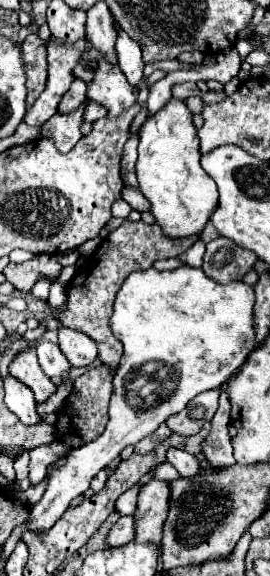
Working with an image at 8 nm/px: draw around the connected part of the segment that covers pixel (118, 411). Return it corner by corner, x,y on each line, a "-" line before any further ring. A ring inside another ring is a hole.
180,266
170,272
158,272
154,268
144,270
144,272
132,272
122,284
122,288
118,290
118,296
114,302
114,314
110,318
110,330
124,344
124,354
112,378
114,392
112,392
110,406
108,406
106,430
94,442
70,450
66,456
66,462
50,472
44,496
40,498
40,502
30,506
28,520
24,522
26,530
34,534
50,530
54,522
68,510
70,500
80,496
84,490
88,490
90,480
104,466
108,466
108,462
120,456
124,446
136,444
148,434
152,434
168,416
184,410
186,404
196,394
218,388
246,360
246,356
250,354
254,346
252,306
254,306
254,290
248,284
244,282
216,284
208,280
208,276
200,268
-
146,362
156,362
160,364
160,370
166,372
166,376
160,378
162,380
160,386
134,386
134,382
126,380
128,374
132,374
136,368
140,368

